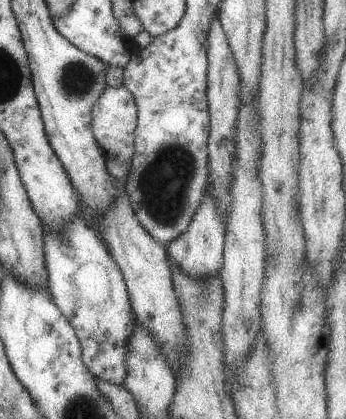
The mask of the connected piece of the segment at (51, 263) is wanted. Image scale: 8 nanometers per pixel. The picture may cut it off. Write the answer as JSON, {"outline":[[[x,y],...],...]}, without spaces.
{"outline":[[[71,214],[58,228],[43,224],[43,267],[47,271],[51,299],[77,337],[82,350],[81,361],[85,367],[97,379],[107,381],[111,385],[125,385],[124,353],[127,351],[124,351],[124,345],[127,345],[127,337],[131,335],[131,327],[135,325],[136,318],[131,310],[121,271],[108,255],[102,241],[95,237],[95,232],[78,214]]]}

